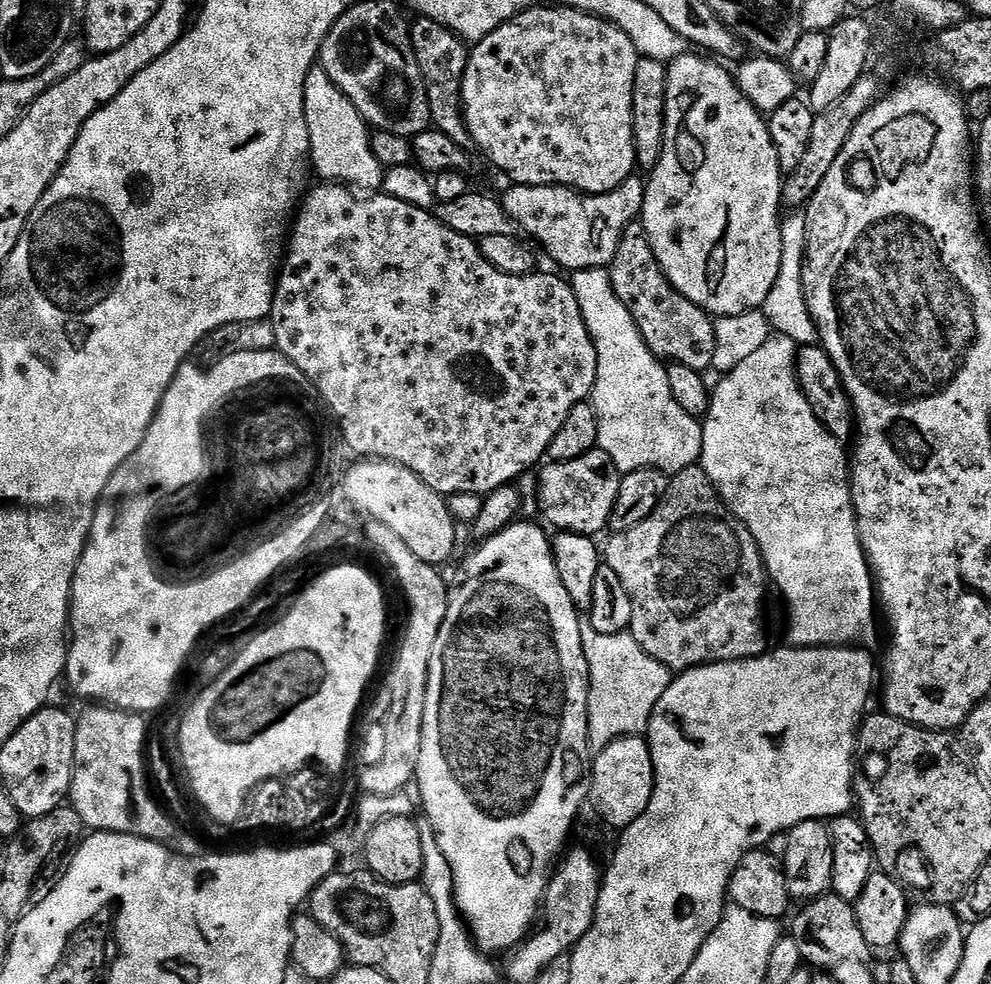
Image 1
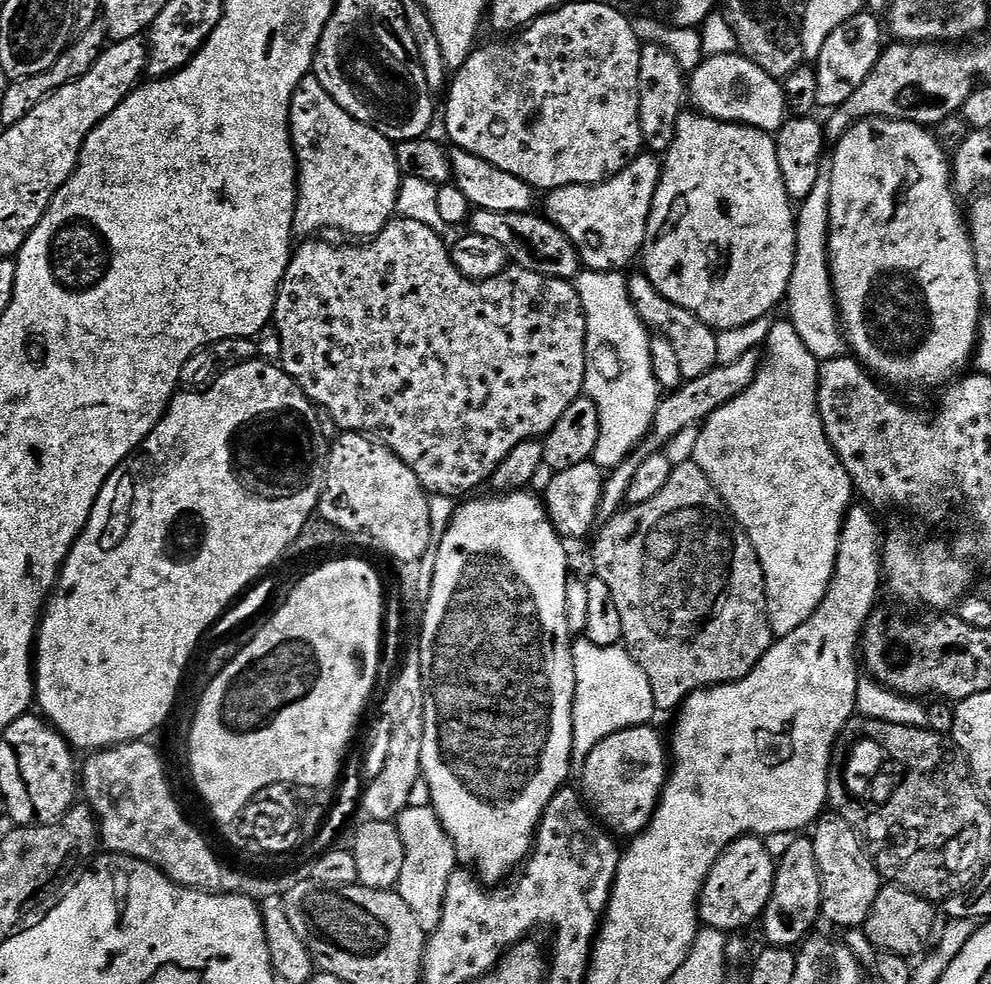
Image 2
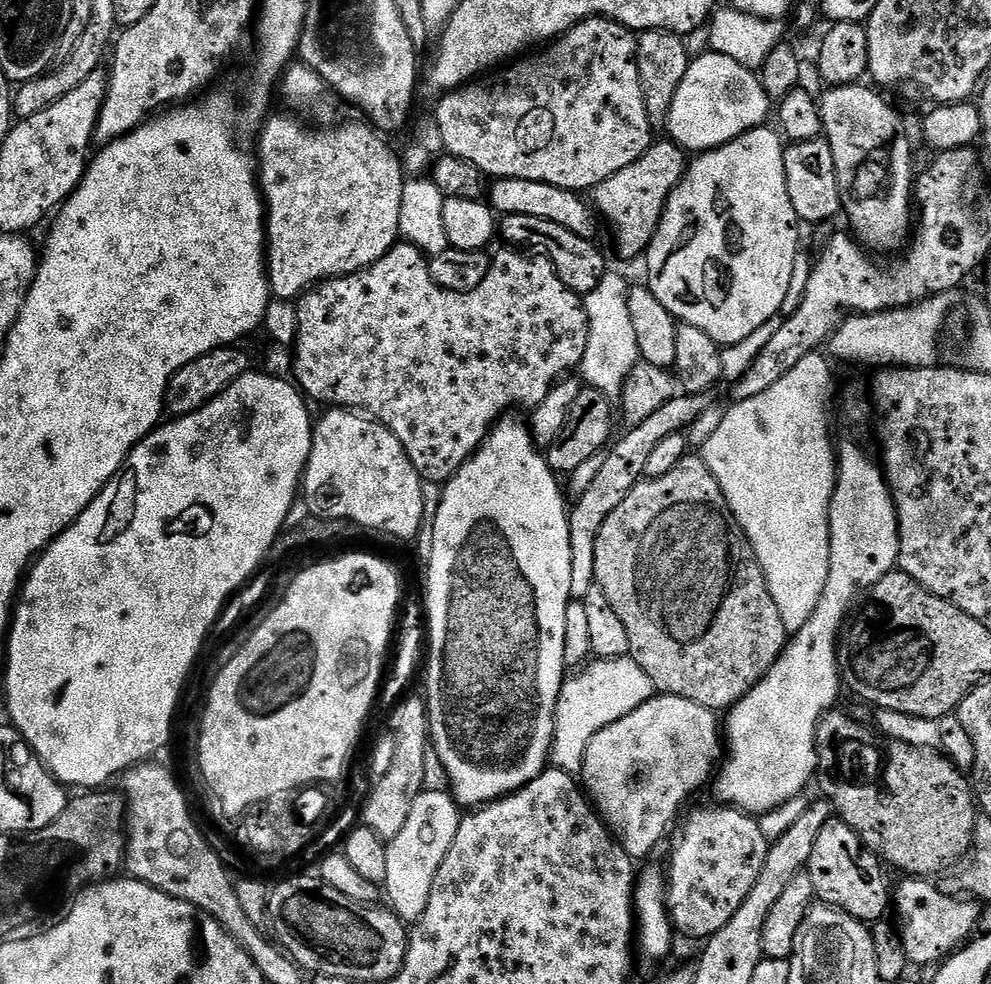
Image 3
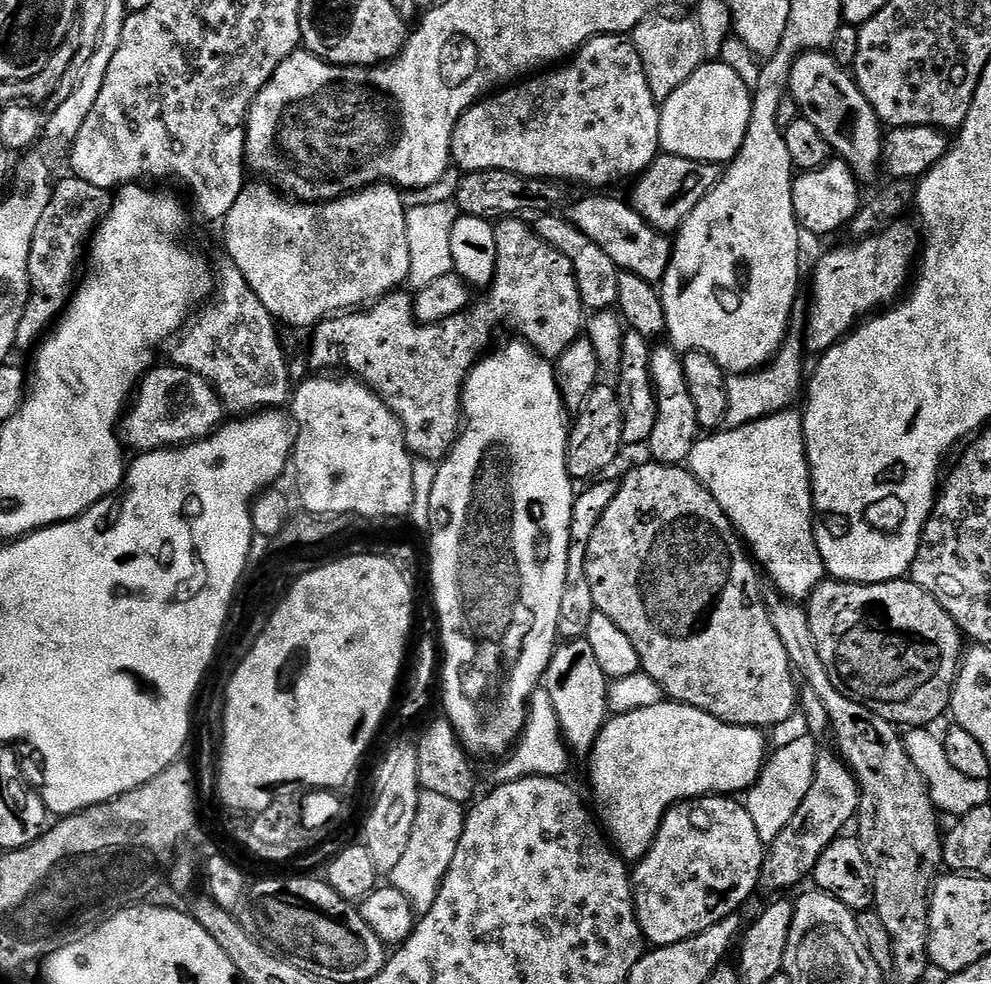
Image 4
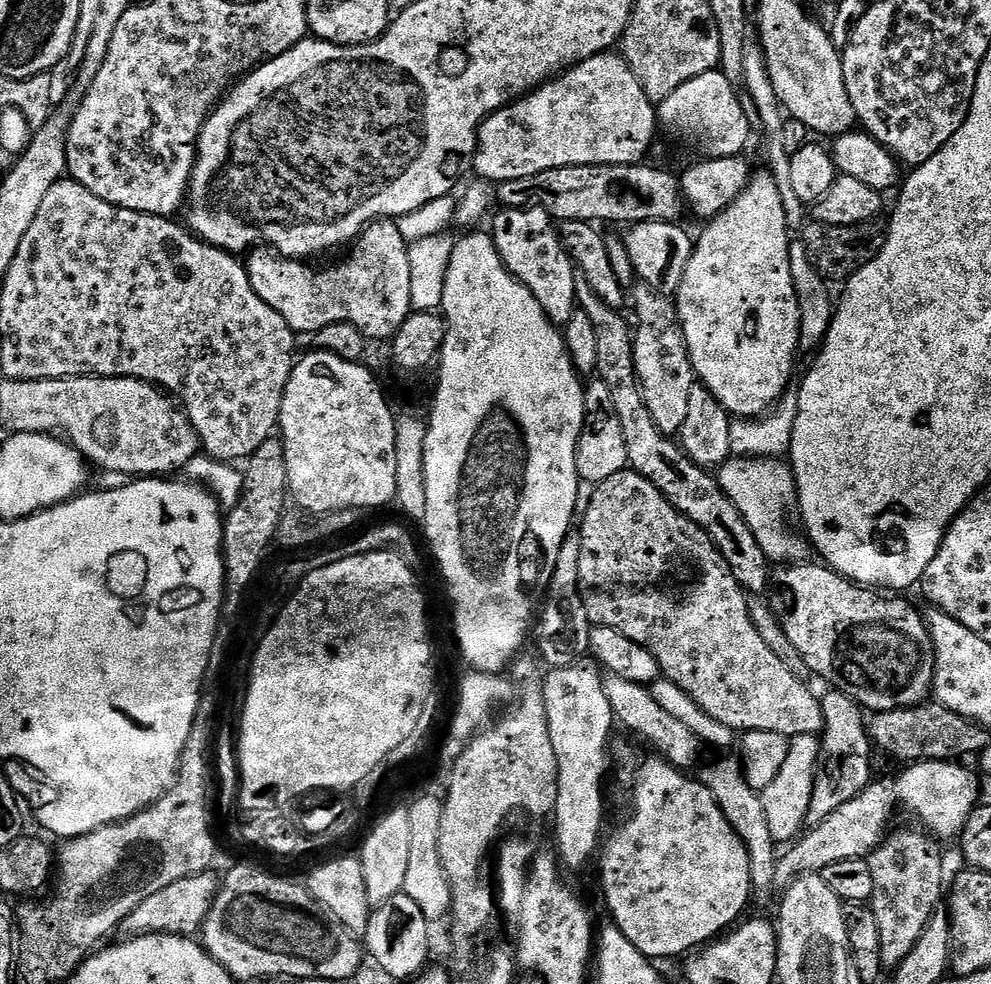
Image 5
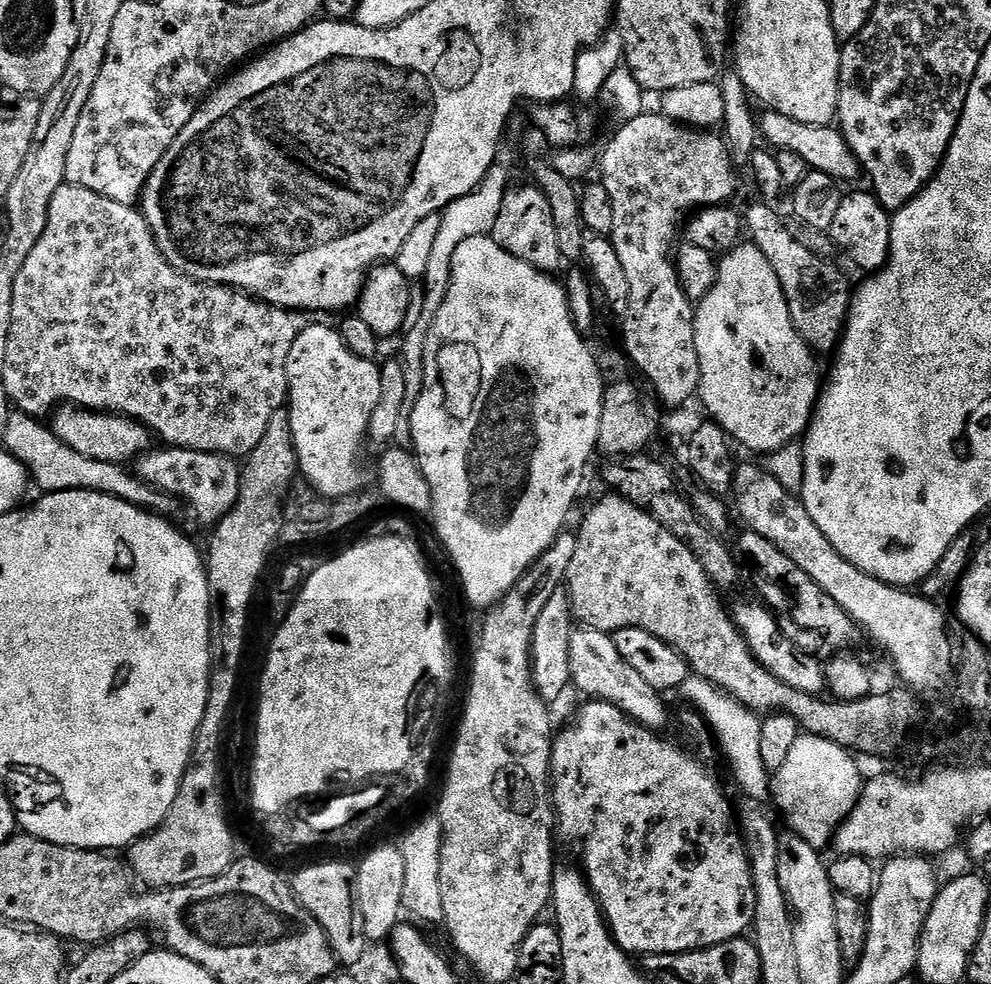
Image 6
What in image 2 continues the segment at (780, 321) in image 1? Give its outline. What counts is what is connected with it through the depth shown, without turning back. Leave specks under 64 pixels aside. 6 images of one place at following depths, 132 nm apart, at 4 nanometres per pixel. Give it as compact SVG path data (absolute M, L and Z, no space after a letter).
M822 170L818 183L804 200L799 201L796 212L796 257L794 274L788 283L787 315L792 321L798 338L806 342L806 348L821 362L833 360L846 352L846 333L842 327L840 310L836 306L836 289L832 287L832 265L828 254L830 230L830 182L831 171Z

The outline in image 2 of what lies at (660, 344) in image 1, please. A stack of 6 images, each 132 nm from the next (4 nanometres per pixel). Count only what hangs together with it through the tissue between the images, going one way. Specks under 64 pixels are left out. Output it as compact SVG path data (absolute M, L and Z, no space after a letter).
M634 274L628 276L628 293L632 299L634 310L638 318L644 323L645 328L651 330L657 336L665 336L674 350L678 353L678 363L681 366L685 380L702 378L709 370L720 364L718 358L718 335L706 322L702 322L690 310L670 302L650 282L647 274Z

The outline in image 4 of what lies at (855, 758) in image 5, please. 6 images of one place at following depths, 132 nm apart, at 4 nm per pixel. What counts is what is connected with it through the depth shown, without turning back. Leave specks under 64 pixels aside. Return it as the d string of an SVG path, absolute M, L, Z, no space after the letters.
M817 751L814 782L810 786L810 794L806 794L806 798L802 798L802 806L798 806L798 814L794 814L794 818L790 818L790 826L786 826L786 830L782 830L782 834L778 834L778 838L774 838L774 842L767 845L764 853L764 865L760 871L760 884L763 887L768 887L770 891L776 892L772 894L787 893L784 892L787 888L802 883L807 876L809 879L815 873L816 863L820 855L834 841L840 839L842 833L847 829L844 827L848 823L849 827L857 819L860 811L860 784L856 781L856 776L852 773L851 768L845 764L844 758L839 751L831 751Z

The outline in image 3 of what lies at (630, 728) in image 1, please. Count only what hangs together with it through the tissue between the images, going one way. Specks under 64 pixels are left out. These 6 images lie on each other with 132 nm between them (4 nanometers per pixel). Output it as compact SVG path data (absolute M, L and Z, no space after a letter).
M631 655L621 660L593 659L580 674L577 680L569 679L565 683L562 711L558 716L562 740L564 736L565 742L572 744L576 754L583 753L588 741L593 740L601 730L631 715L654 696L650 678L646 678L646 670L642 670L642 666L638 666Z

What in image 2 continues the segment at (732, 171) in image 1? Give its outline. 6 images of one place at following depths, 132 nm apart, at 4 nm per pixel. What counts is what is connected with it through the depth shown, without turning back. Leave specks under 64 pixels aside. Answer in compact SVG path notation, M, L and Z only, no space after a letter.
M685 110L681 112L678 118L678 130L674 134L674 142L670 146L670 150L663 153L662 167L660 169L660 185L654 194L654 206L650 210L650 222L648 223L648 233L646 234L646 242L642 253L642 264L646 267L646 274L650 278L650 282L654 282L654 286L665 296L670 302L674 302L678 306L682 306L686 310L690 310L690 314L697 316L702 322L706 322L713 330L723 330L726 328L737 328L738 326L746 326L750 322L754 322L758 318L772 314L776 308L776 303L783 301L788 295L788 283L794 274L794 258L796 257L796 212L794 211L794 202L788 197L786 186L782 182L782 170L778 166L778 150L776 149L776 141L768 134L750 134L754 136L711 136L710 133L704 132L700 136L700 120L701 113L696 110Z

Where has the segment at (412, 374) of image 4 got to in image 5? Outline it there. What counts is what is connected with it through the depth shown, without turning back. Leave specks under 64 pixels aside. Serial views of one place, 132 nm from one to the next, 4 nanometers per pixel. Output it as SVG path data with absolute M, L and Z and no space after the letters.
M535 206L529 207L527 210L504 208L496 217L494 216L491 217L493 220L490 235L502 262L510 270L510 274L515 280L520 280L525 284L530 290L530 294L534 294L534 298L538 298L538 306L542 306L542 310L552 319L553 324L563 326L566 322L570 322L570 318L578 311L576 302L578 269L572 262L571 254L564 248L552 217L544 209Z

